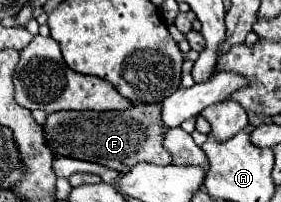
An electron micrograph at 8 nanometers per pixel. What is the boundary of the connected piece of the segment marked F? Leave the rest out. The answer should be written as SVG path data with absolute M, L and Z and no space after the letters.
M141 103L139 117L135 117L135 111L57 111L47 115L43 133L53 155L99 163L115 171L129 171L139 161L153 165L171 163L171 155L163 147L165 129L159 105Z

